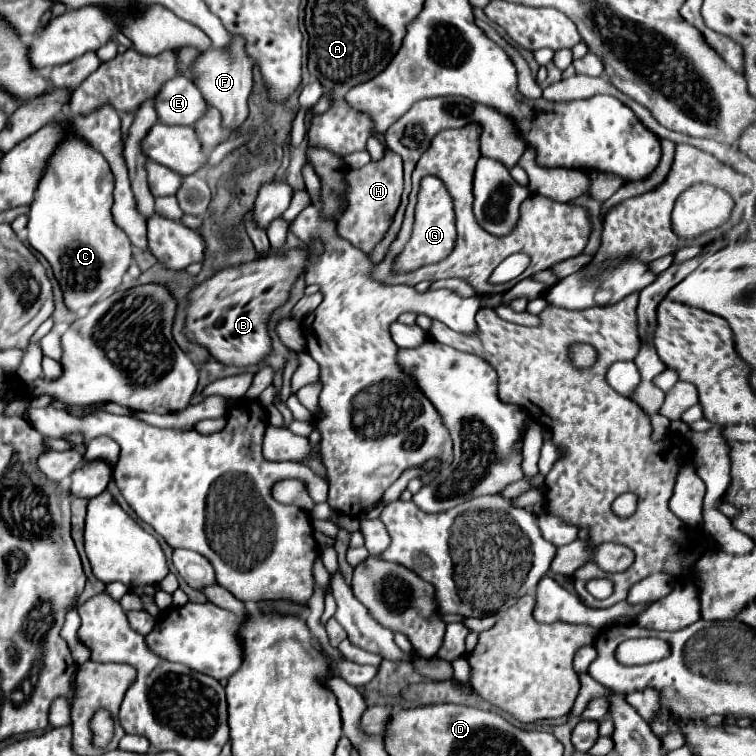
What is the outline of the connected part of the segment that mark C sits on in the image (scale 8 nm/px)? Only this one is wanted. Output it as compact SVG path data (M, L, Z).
M67 133L65 139L55 147L49 157L43 177L37 183L35 199L31 207L31 225L27 223L29 243L37 249L53 267L53 275L61 285L65 307L73 313L85 313L95 301L111 295L122 283L123 276L133 259L133 246L122 229L113 221L113 187L115 175L109 169L109 163L99 151L95 151L83 137Z

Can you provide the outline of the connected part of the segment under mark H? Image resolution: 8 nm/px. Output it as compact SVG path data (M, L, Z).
M385 147L385 153L379 161L371 161L361 169L353 169L347 173L347 179L351 183L349 191L349 211L341 215L337 221L337 235L341 239L347 239L351 245L359 247L363 253L371 251L379 239L387 233L387 227L391 225L391 219L401 203L401 191L403 191L403 161L401 157Z

